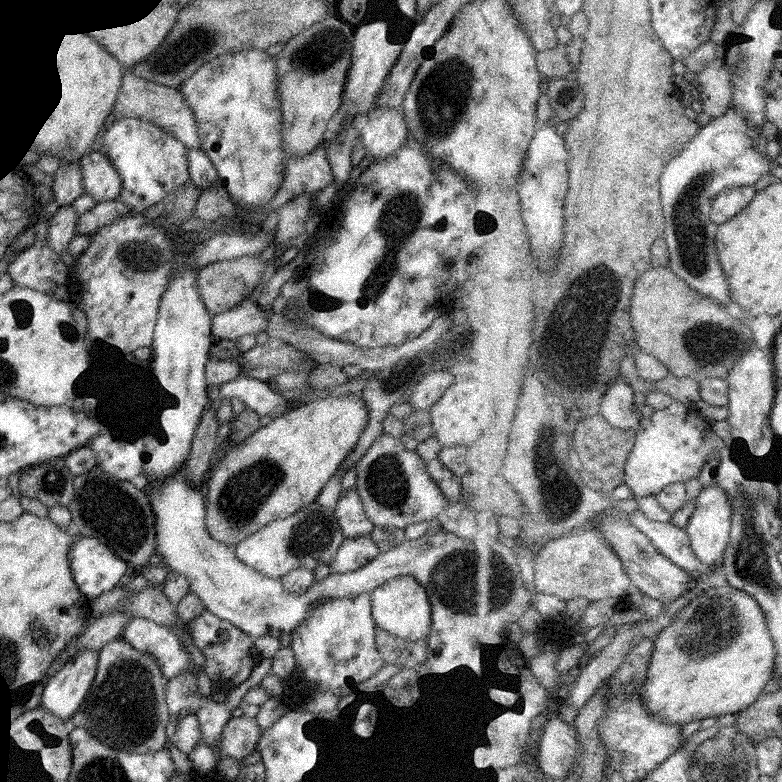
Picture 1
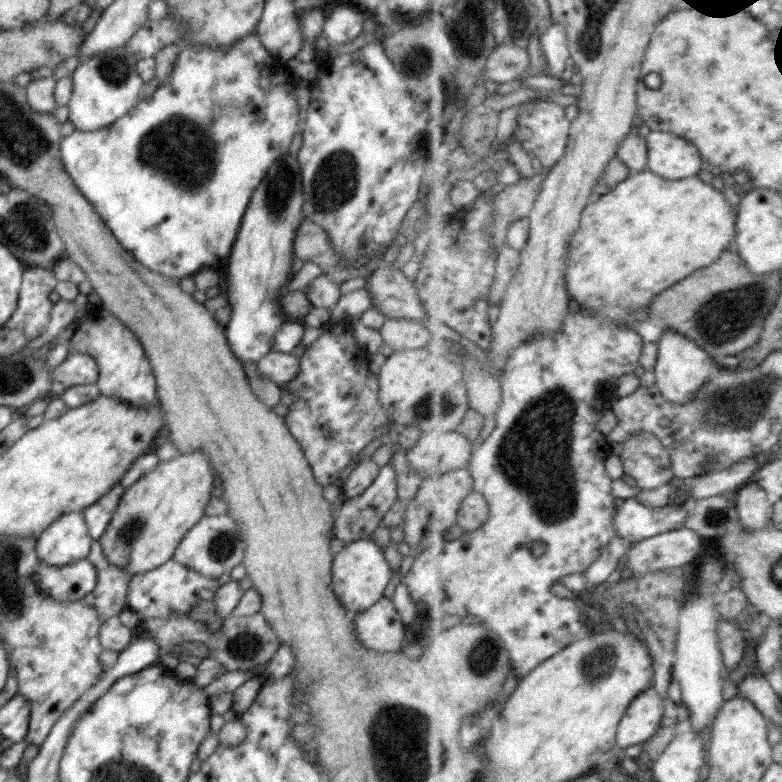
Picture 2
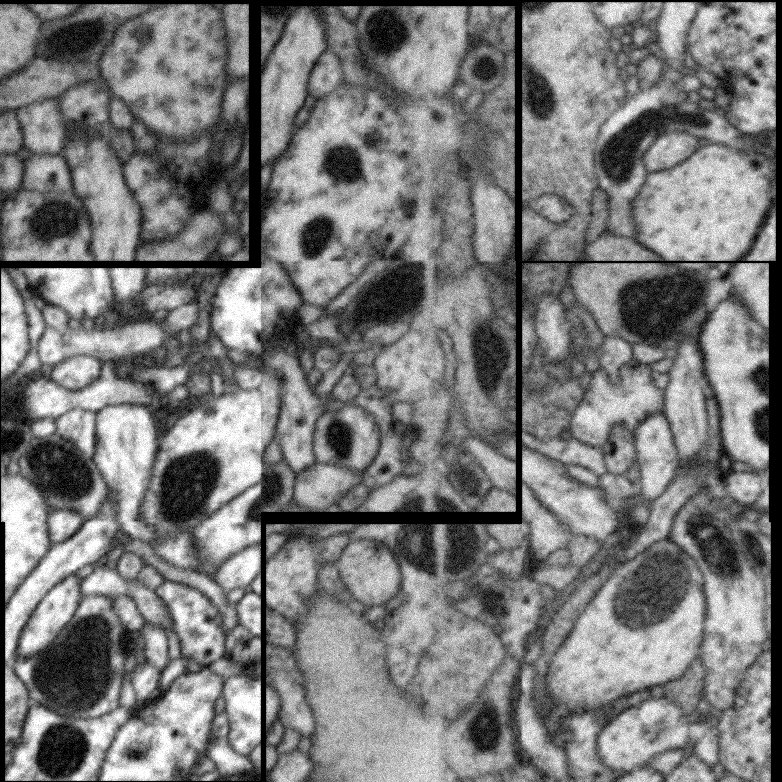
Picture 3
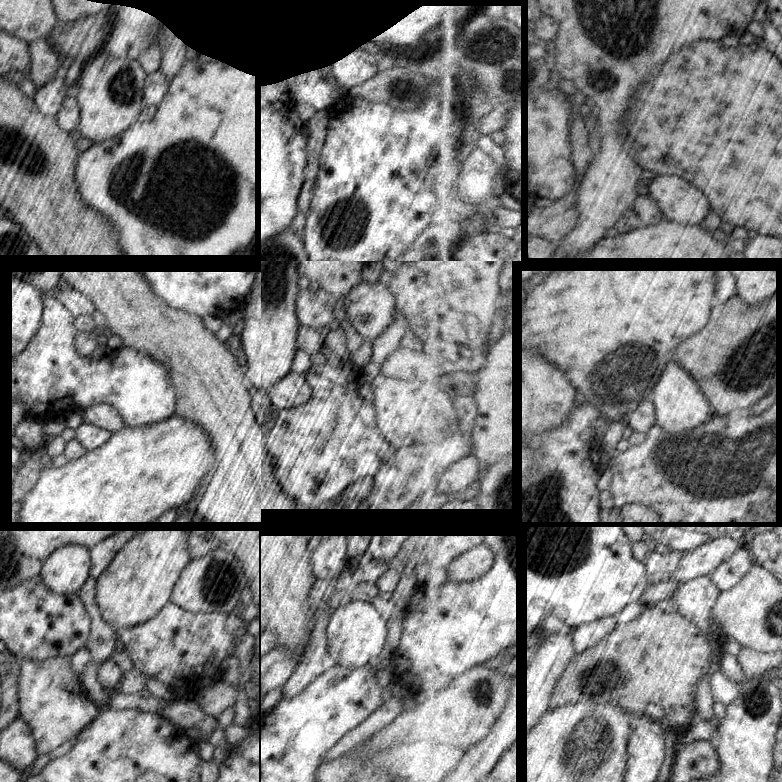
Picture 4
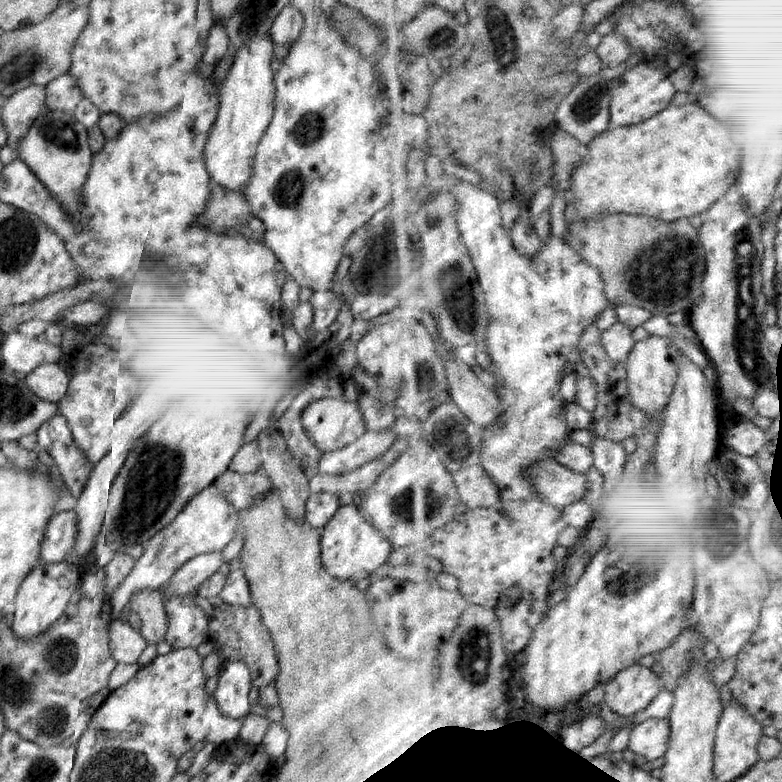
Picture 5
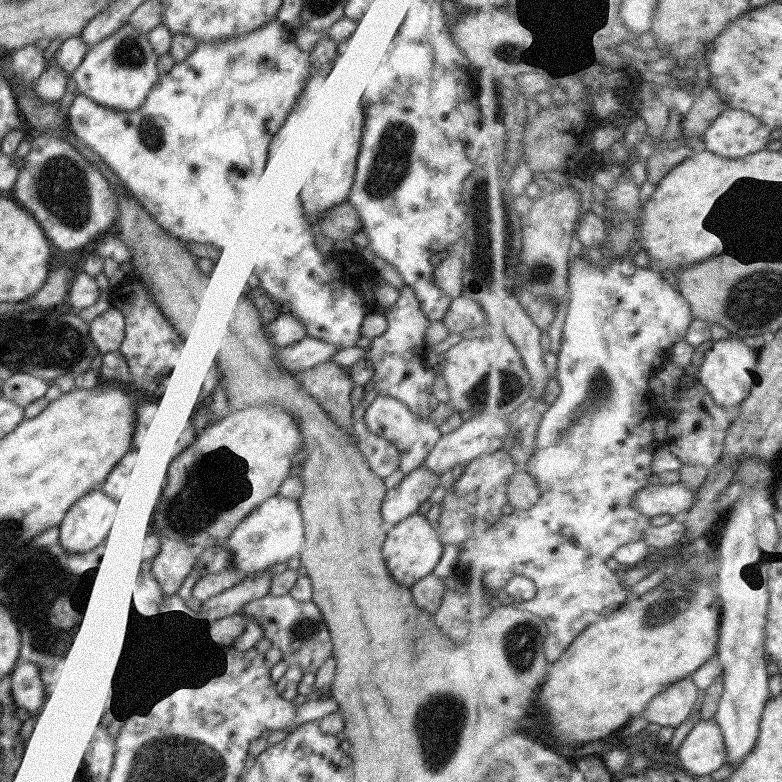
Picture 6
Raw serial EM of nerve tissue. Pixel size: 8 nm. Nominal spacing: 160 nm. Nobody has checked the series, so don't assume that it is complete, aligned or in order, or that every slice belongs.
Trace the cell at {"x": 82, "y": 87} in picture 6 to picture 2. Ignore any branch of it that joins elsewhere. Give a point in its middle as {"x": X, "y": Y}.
{"x": 106, "y": 87}

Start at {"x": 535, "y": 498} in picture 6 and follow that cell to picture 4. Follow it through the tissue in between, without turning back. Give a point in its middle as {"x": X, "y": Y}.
{"x": 472, "y": 565}

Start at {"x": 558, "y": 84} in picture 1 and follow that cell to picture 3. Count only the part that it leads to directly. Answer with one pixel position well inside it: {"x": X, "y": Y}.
{"x": 483, "y": 70}

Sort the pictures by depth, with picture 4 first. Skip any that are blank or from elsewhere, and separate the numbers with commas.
4, 2, 6, 5, 3, 1

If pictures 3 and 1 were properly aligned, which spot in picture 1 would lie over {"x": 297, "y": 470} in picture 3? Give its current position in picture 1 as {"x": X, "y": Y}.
{"x": 353, "y": 518}

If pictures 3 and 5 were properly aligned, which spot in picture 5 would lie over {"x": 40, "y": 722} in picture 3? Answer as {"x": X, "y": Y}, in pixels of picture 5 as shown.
{"x": 24, "y": 745}

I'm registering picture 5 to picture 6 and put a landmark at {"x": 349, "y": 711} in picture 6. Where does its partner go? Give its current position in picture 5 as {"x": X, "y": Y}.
{"x": 290, "y": 708}

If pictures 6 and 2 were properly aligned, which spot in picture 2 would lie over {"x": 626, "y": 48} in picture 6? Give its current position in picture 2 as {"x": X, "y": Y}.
{"x": 565, "y": 65}

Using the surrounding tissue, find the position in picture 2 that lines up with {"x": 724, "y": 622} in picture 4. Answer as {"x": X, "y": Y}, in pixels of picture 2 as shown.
{"x": 717, "y": 570}

